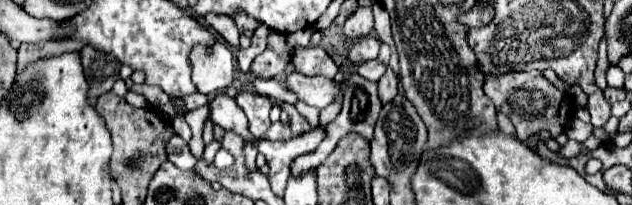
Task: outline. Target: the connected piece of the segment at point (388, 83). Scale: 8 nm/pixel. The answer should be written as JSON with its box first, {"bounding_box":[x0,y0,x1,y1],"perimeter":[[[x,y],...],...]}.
{"bounding_box":[378,67,398,103],"perimeter":[[[386,67],[386,73],[382,75],[382,79],[378,81],[378,93],[382,103],[392,101],[392,97],[396,97],[398,93],[398,75],[392,71],[392,67]]]}

